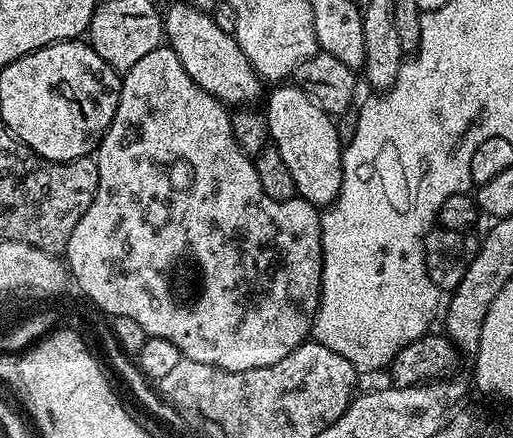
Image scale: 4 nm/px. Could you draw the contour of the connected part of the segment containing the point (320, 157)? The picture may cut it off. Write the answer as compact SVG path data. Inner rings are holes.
M279 84L274 87L271 95L268 93L265 113L267 116L267 127L271 133L271 142L277 152L281 152L281 160L285 160L285 165L289 167L289 172L293 176L295 193L298 197L304 198L309 204L317 208L326 208L335 201L341 188L343 179L343 148L344 143L339 141L339 127L336 119L330 114L326 114L299 86L294 84Z

